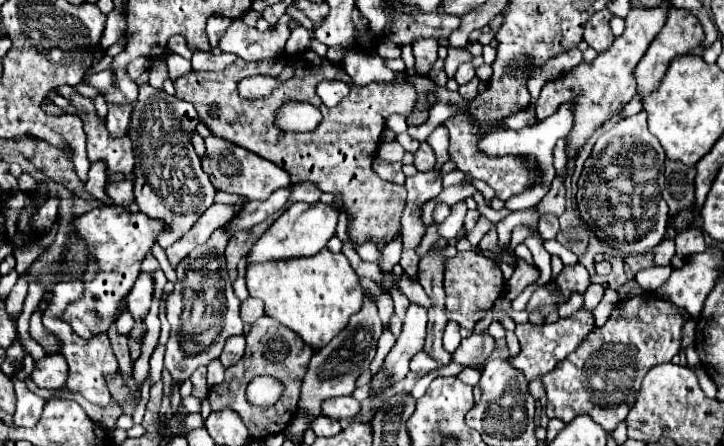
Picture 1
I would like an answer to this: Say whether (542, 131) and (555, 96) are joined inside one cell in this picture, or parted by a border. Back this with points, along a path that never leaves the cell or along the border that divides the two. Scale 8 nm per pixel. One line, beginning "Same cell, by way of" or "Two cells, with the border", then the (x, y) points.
Two cells, with the border (538, 119), (544, 120), (547, 116), (554, 114), (559, 109), (559, 106), (562, 106), (565, 102), (576, 99), (574, 124), (571, 133), (566, 139)

